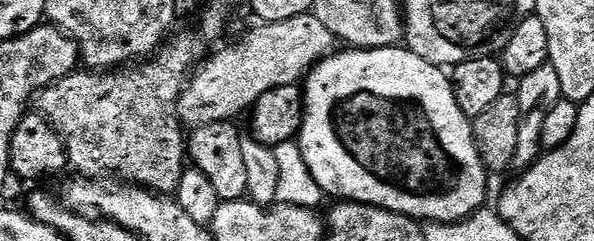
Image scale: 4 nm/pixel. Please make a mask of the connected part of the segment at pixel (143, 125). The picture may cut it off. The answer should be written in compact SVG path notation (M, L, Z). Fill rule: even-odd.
M182 32L179 36L177 34L171 35L162 47L145 62L138 62L133 66L123 66L117 70L75 70L70 75L60 78L54 84L42 89L36 97L37 111L45 116L46 121L62 135L62 141L66 144L66 159L69 167L75 168L78 171L75 173L82 178L117 178L119 181L136 184L159 194L177 193L178 183L188 164L188 140L184 135L184 125L178 118L178 99L182 96L182 90L188 83L192 69L207 55L205 52L206 40L200 33Z

